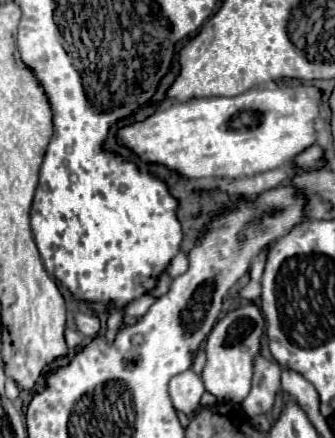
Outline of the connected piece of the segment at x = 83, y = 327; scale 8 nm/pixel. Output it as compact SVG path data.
M77 314L75 322L77 322L77 330L89 338L95 338L101 332L101 324L95 314Z

